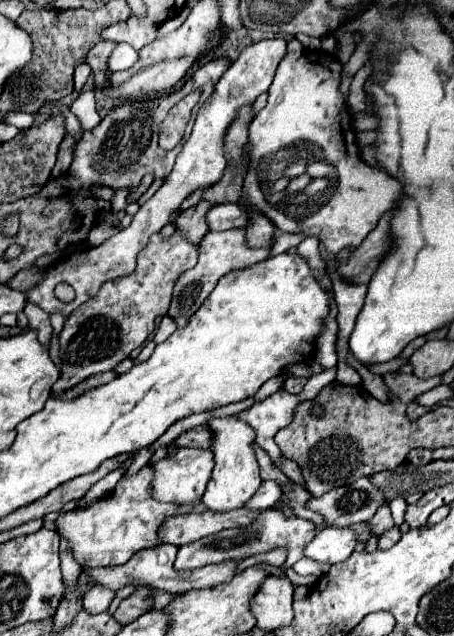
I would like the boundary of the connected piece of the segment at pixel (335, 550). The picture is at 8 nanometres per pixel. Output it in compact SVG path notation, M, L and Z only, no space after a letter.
M326 527L316 533L316 537L306 545L304 555L314 561L324 563L342 563L346 561L358 543L358 535L350 527Z

